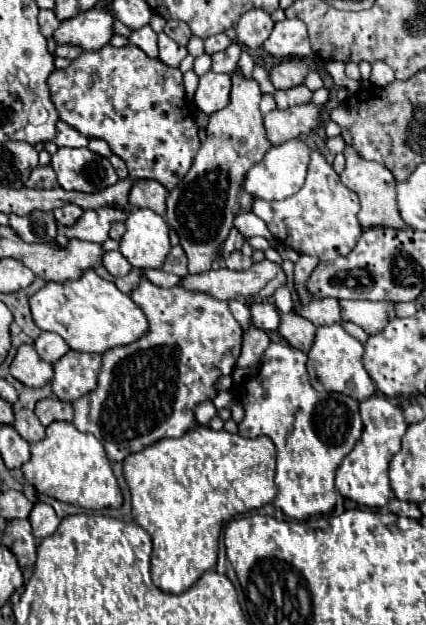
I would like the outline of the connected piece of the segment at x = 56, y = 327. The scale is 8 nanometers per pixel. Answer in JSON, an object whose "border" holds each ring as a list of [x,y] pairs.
{"border":[[[85,270],[83,278],[77,278],[75,282],[47,282],[39,292],[35,292],[29,298],[29,306],[31,306],[33,322],[41,330],[59,334],[69,344],[71,350],[79,350],[79,352],[103,354],[105,350],[111,350],[115,346],[131,344],[147,332],[147,318],[141,312],[141,308],[127,294],[119,292],[113,282],[107,282],[101,276],[97,276],[95,270]]]}

